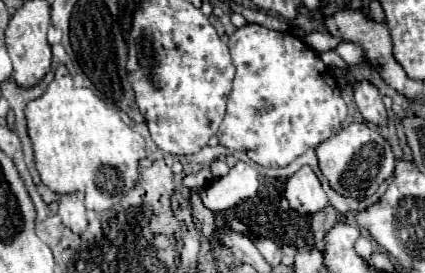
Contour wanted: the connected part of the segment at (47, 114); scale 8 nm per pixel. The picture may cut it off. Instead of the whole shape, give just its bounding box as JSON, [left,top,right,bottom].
[25,65,147,211]

